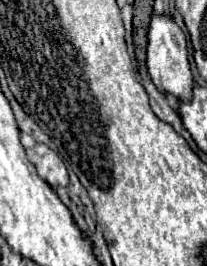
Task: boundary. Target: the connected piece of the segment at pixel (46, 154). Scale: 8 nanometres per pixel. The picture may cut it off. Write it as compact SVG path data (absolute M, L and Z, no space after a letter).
M36 144L28 150L30 162L36 166L38 176L48 182L52 188L66 186L68 184L68 170L62 162L62 158L50 150L46 144Z

